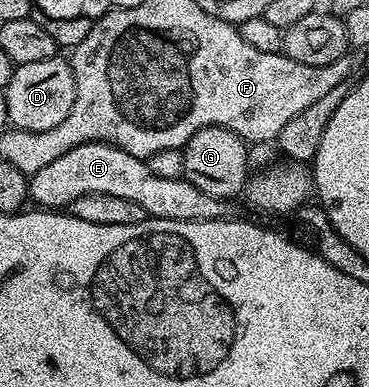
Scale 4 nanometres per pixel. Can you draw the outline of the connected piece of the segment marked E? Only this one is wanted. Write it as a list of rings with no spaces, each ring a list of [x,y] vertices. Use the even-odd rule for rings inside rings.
[[[81,144],[68,154],[60,154],[53,162],[48,162],[44,170],[36,170],[29,177],[30,194],[29,199],[34,200],[39,209],[42,210],[66,210],[69,209],[76,198],[88,194],[112,194],[112,198],[124,198],[128,202],[136,202],[146,211],[147,217],[155,220],[221,220],[231,215],[230,208],[225,199],[213,196],[207,192],[200,191],[197,186],[185,178],[160,178],[160,174],[152,174],[149,163],[141,156],[133,156],[124,150],[120,150],[115,144]]]

